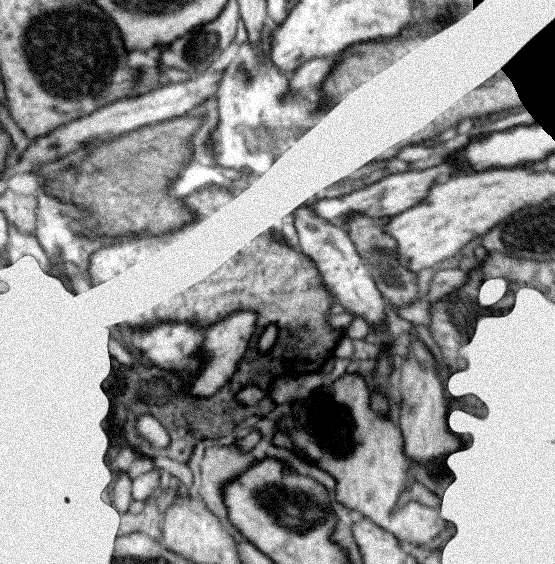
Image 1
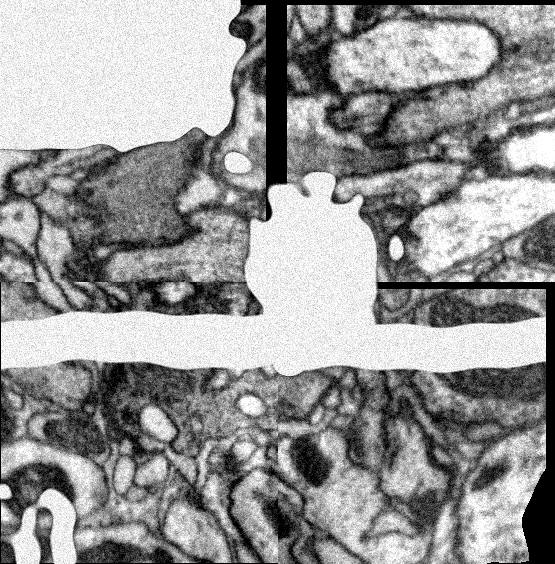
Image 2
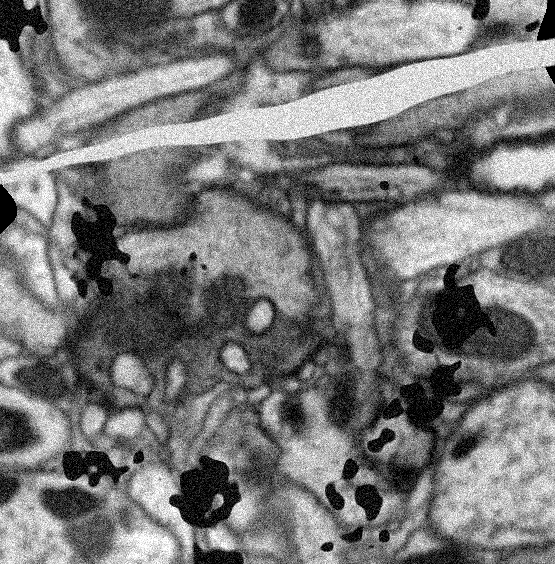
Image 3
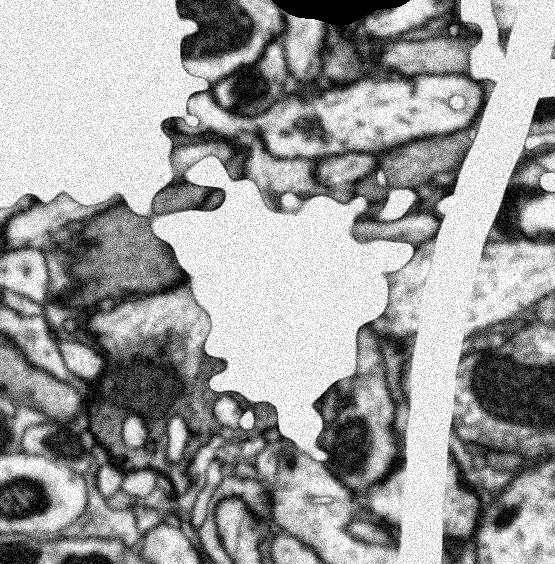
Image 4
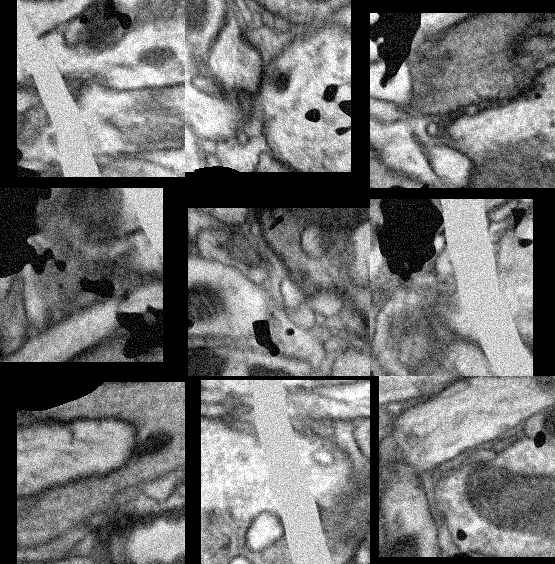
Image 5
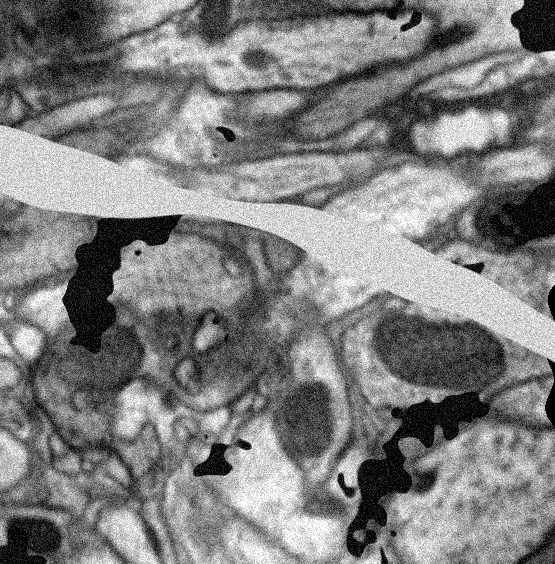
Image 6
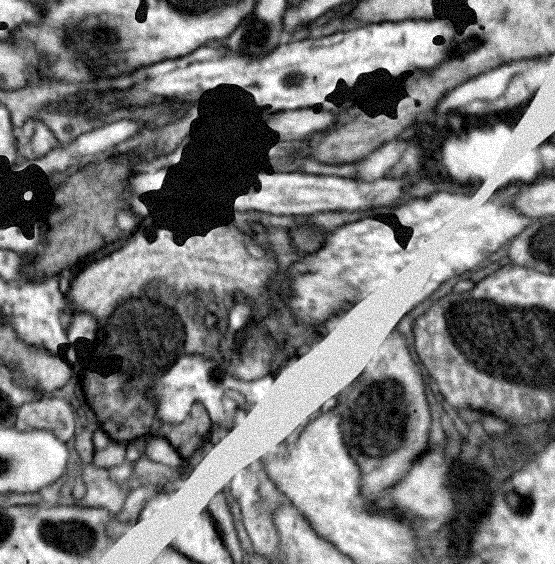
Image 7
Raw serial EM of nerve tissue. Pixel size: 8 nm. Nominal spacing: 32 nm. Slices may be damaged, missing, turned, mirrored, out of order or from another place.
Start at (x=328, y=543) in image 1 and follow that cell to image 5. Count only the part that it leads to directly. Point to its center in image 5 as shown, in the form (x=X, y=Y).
(x=415, y=346)

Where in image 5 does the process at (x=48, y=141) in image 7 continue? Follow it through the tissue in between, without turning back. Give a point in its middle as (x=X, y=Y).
(x=14, y=323)

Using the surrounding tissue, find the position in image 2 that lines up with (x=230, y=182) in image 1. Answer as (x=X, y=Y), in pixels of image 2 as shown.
(x=241, y=201)

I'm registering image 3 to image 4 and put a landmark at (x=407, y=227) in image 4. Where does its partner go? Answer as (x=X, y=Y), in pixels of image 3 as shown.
(x=401, y=177)

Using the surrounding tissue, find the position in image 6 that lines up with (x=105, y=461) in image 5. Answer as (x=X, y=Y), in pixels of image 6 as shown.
(x=405, y=52)

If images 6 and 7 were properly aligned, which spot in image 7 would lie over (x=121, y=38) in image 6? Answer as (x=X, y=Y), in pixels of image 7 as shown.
(x=151, y=64)

